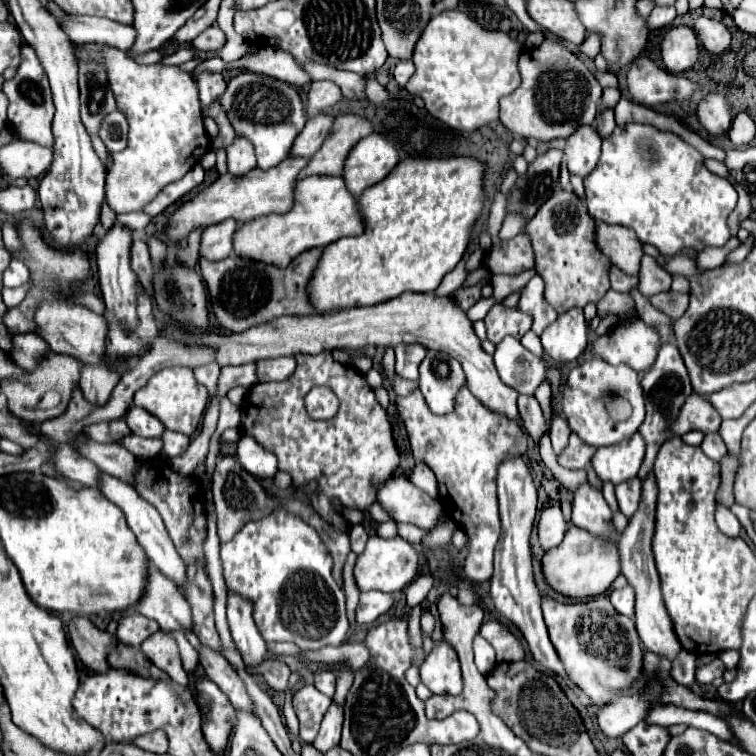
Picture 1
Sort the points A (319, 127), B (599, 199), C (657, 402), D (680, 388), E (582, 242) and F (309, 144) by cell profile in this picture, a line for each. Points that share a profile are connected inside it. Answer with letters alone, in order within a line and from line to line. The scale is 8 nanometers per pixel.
A F
B
C D
E

